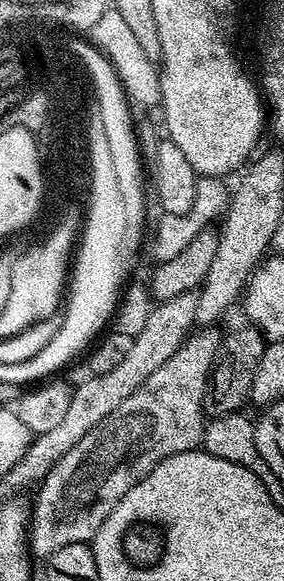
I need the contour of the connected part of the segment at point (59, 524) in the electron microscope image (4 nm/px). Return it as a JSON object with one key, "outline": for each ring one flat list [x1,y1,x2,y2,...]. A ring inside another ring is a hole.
{"outline":[[211,325,205,329,195,330,182,347,176,349,176,353,172,353,172,357,168,357,168,361,164,361,164,365,160,365,160,369,156,369,156,373,152,373,152,377,148,377,148,381,144,381,144,385,140,385,140,389,136,389,136,393,132,393,132,397,128,397,128,401,124,401,124,405,117,407,104,421,100,421,100,425,96,425,96,429,92,429,83,439,76,441,76,445,72,445,72,449,68,449,68,453,64,453,64,457,60,457,60,461,56,461,54,468,37,484,38,496,32,499,30,509,30,549,35,556,48,557,52,553,56,553,56,549,64,549,64,545,90,543,94,534,100,529,100,525,104,525,104,521,108,521,108,513,112,513,112,509,116,509,116,505,120,505,120,501,124,501,124,493,128,493,128,489,132,489,137,483,144,481,144,477,148,477,148,473,152,473,152,469,156,469,156,465,160,465,160,461,164,461,176,453,201,448,204,430,202,406,204,405,206,382,210,380,210,370,214,364,218,346,223,340,223,336,218,335,218,329,217,326]]}

